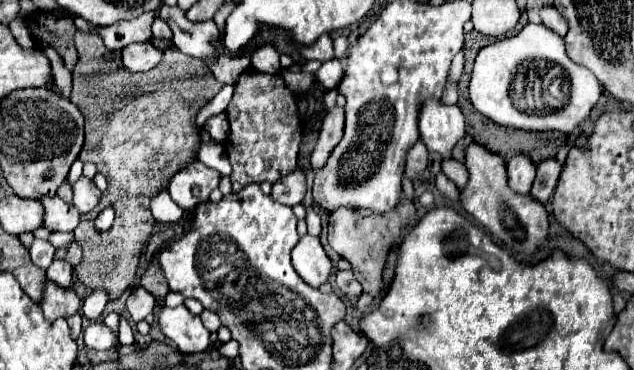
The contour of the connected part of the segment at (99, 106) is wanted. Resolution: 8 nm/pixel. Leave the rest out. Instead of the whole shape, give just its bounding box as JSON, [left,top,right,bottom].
[70,46,224,300]

